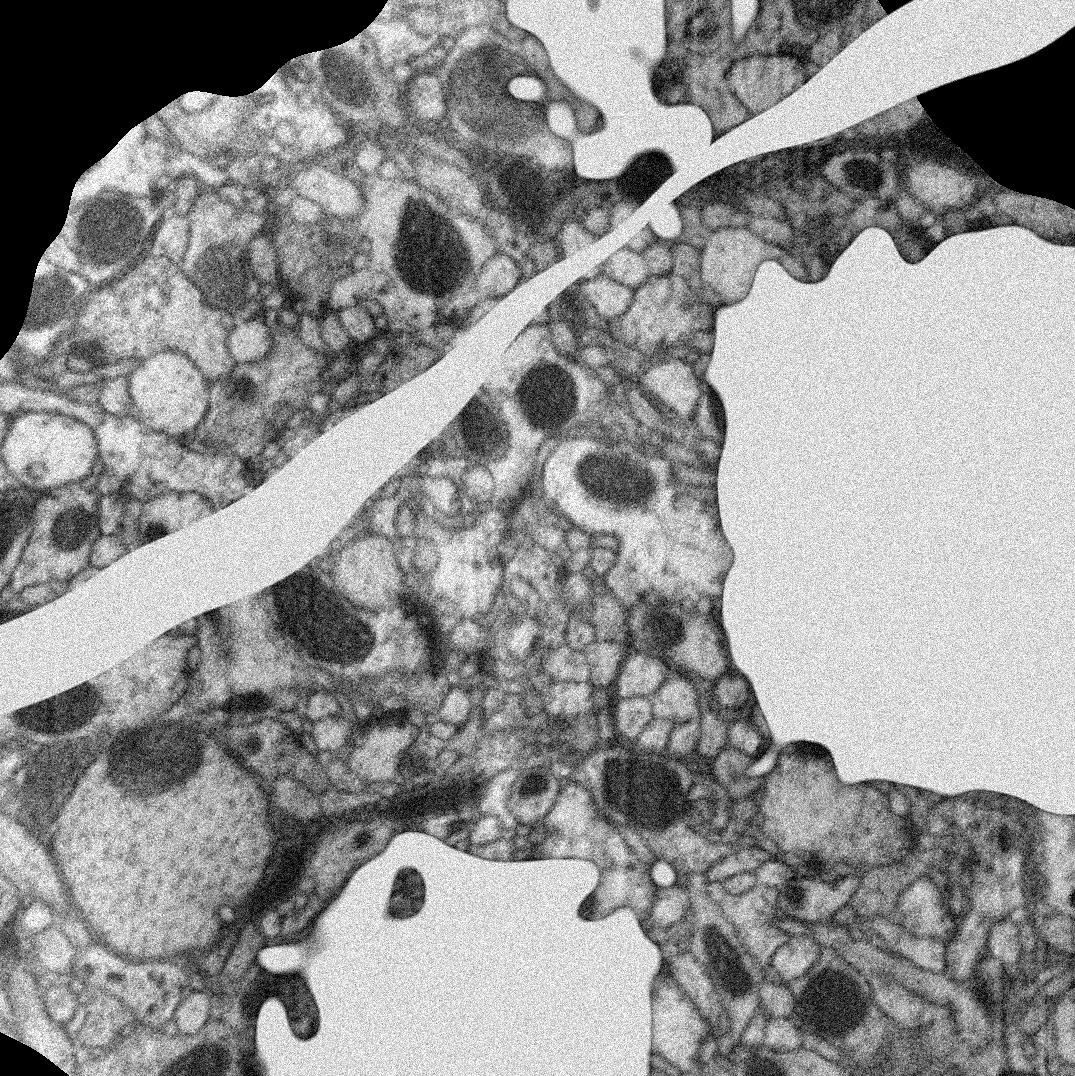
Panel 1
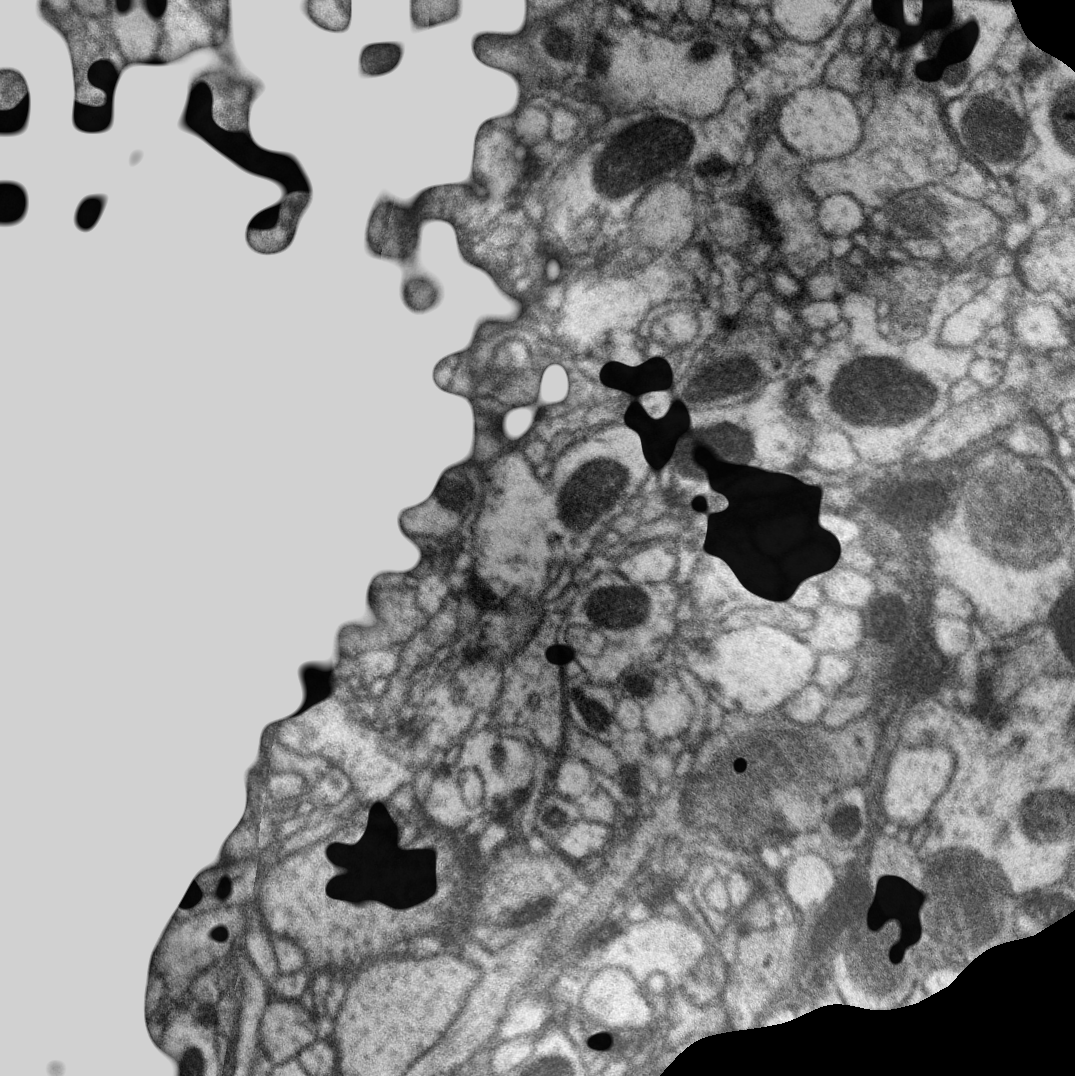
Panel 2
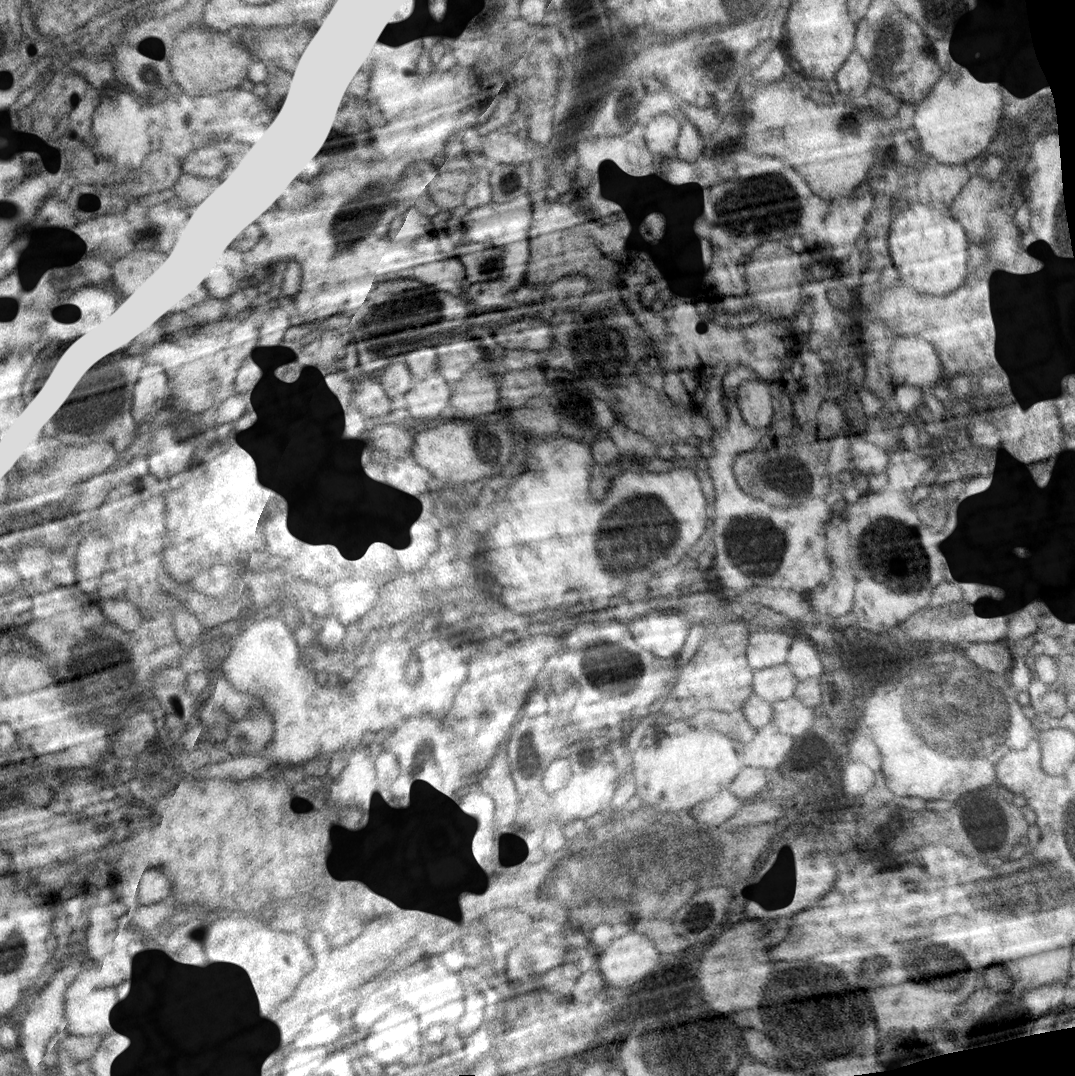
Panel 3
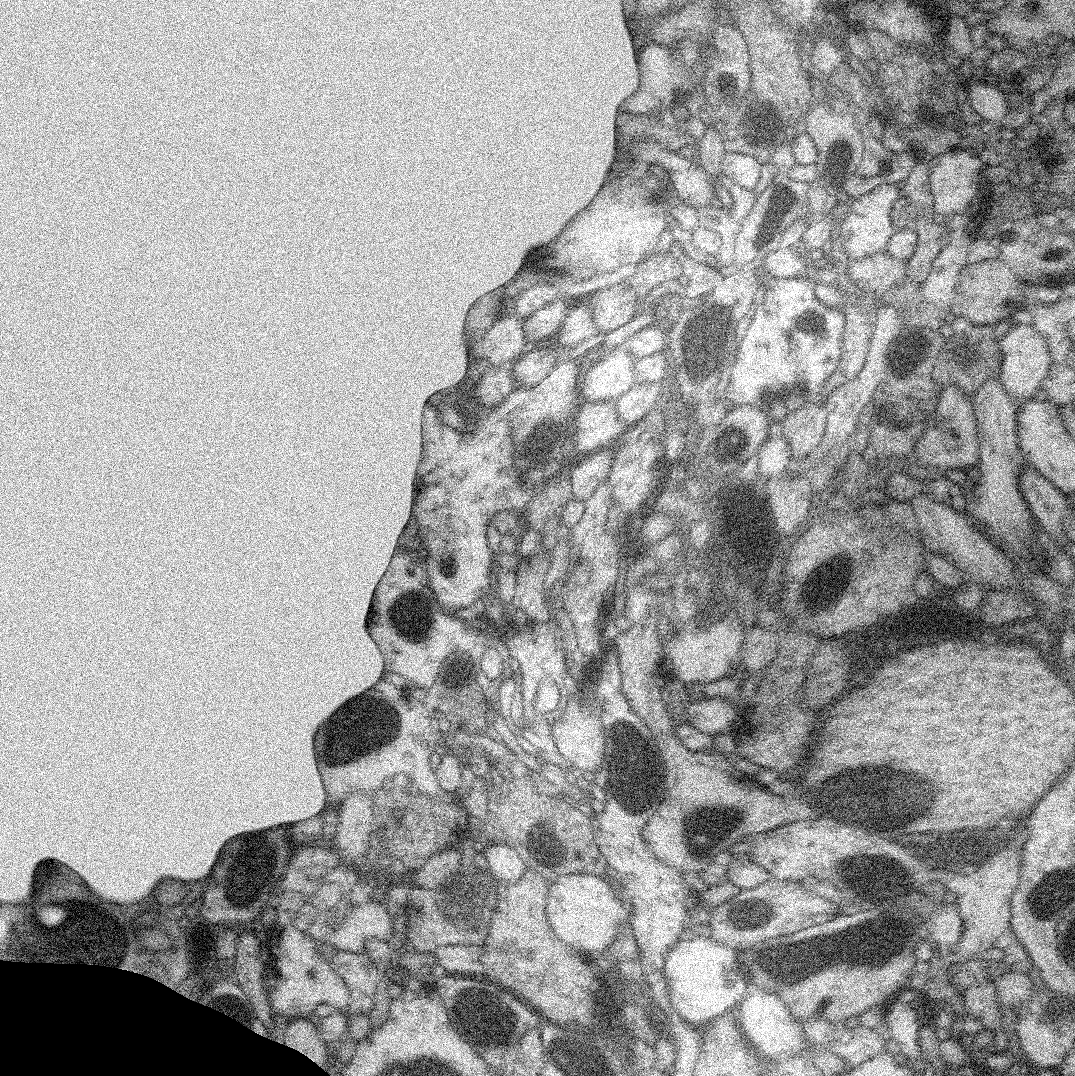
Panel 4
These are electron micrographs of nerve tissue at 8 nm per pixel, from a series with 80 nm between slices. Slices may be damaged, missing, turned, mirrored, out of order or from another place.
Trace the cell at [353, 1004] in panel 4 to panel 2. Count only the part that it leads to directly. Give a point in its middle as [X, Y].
[1055, 258]

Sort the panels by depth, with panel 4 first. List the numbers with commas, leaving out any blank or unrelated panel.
4, 1, 2, 3

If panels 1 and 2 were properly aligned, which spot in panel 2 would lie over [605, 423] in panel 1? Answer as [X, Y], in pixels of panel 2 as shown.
[647, 496]

